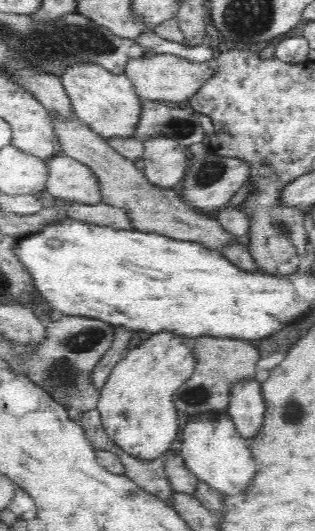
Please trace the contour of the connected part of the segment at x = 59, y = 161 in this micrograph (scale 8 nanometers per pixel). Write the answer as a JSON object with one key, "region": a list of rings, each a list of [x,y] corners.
{"region":[[[57,154],[46,160],[49,178],[45,193],[53,203],[80,202],[102,203],[99,180],[95,171],[79,159]]]}

